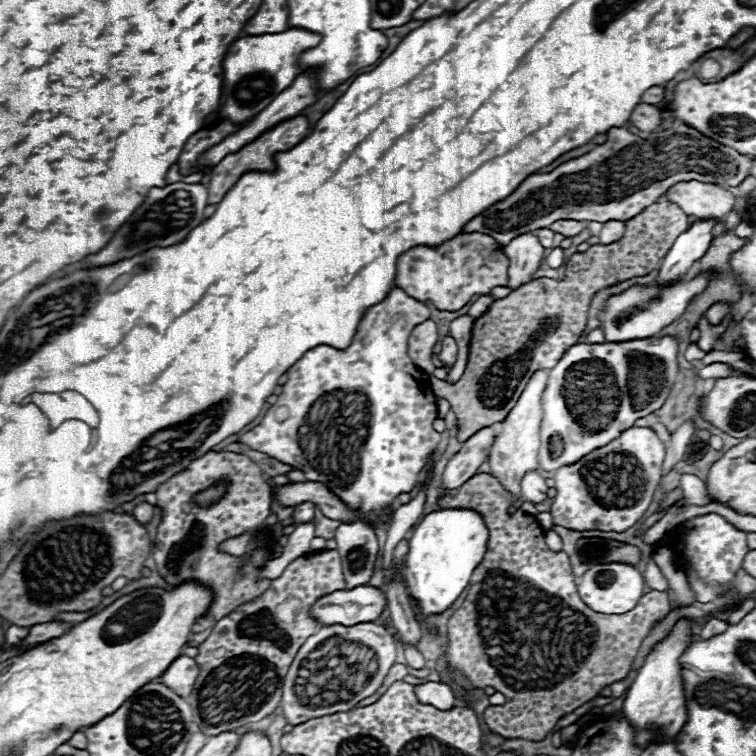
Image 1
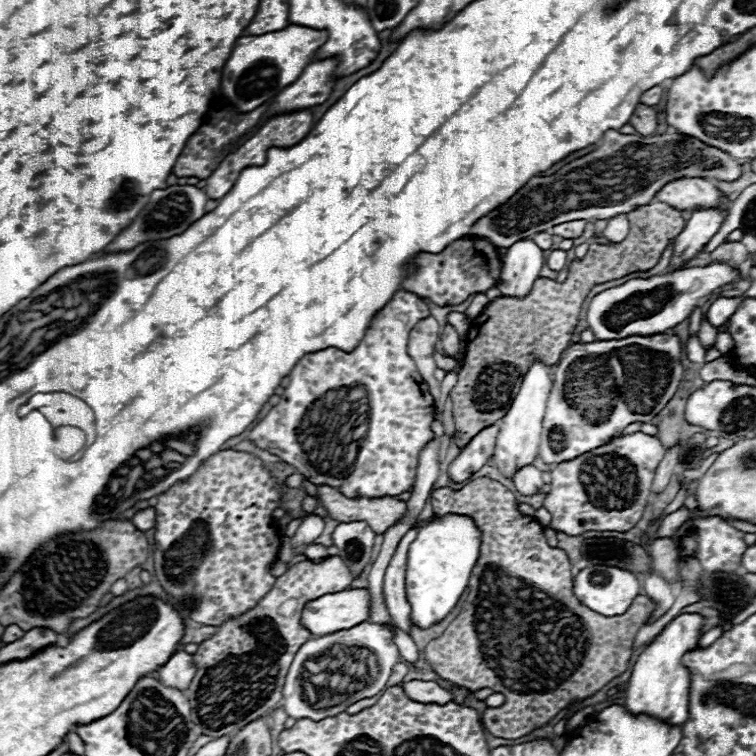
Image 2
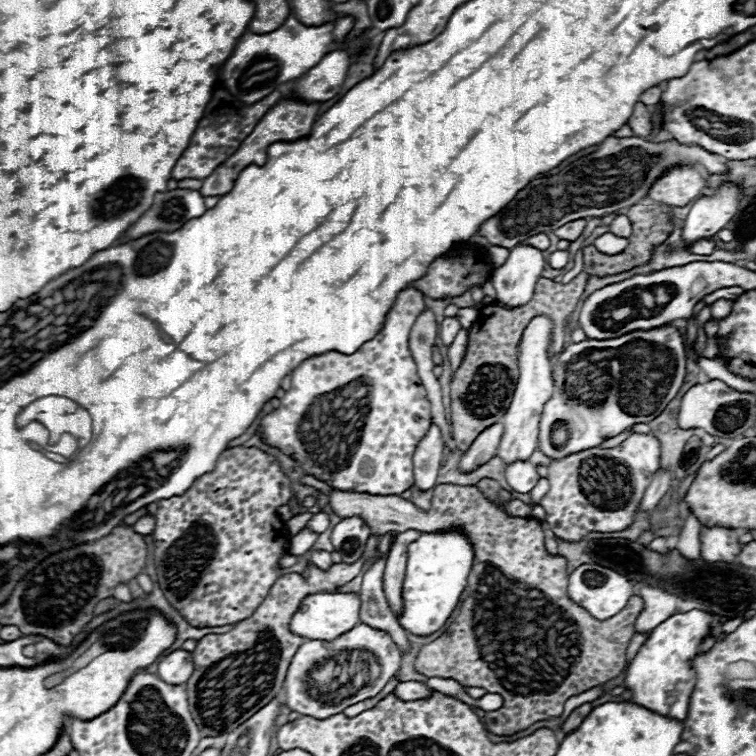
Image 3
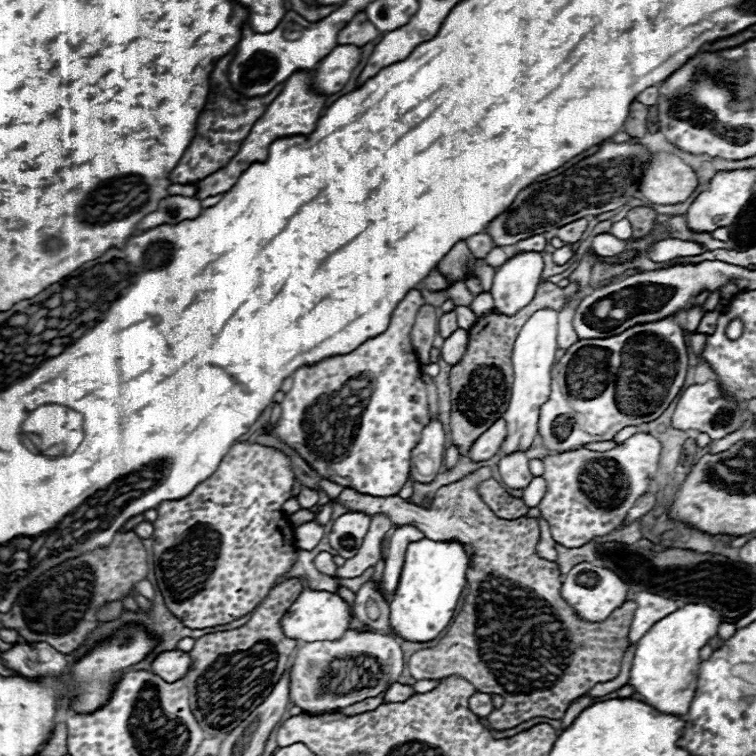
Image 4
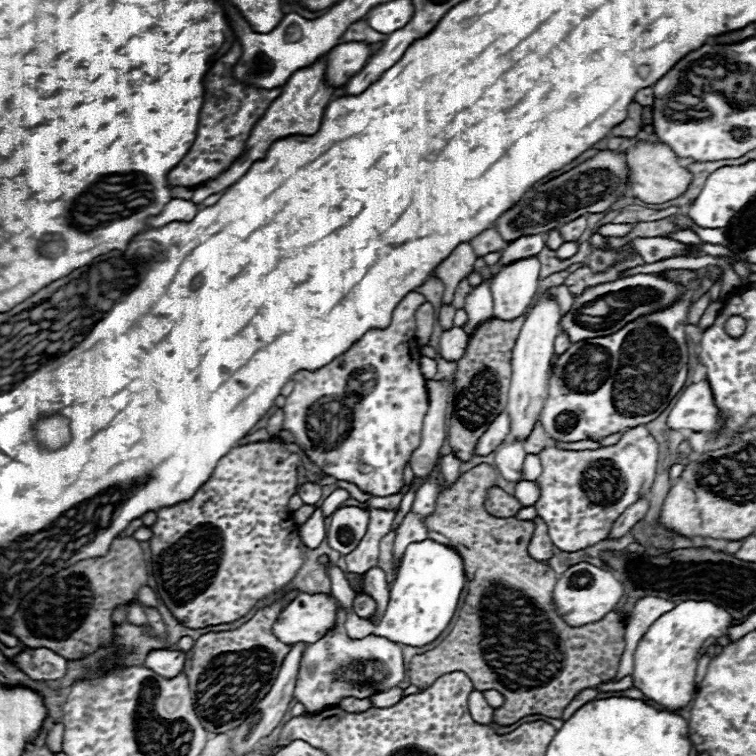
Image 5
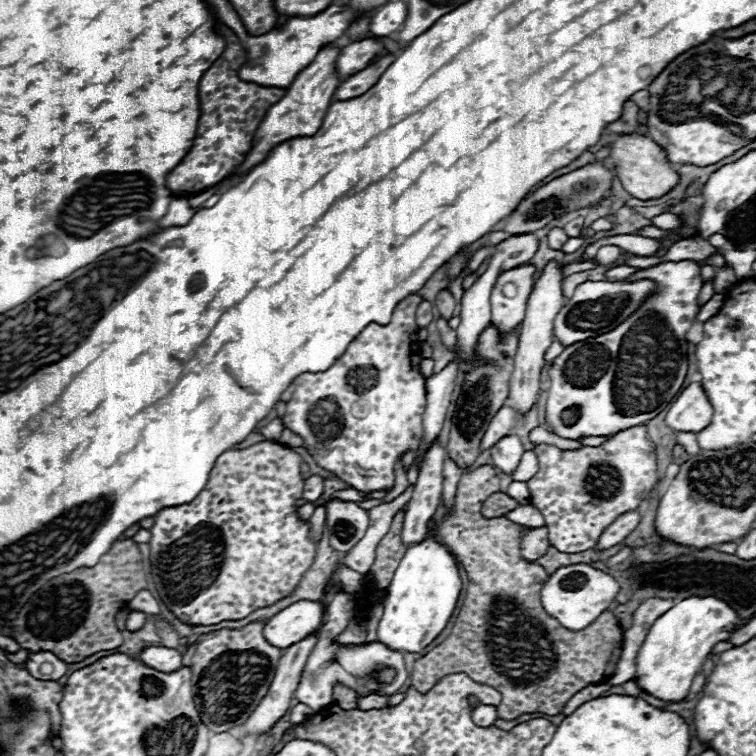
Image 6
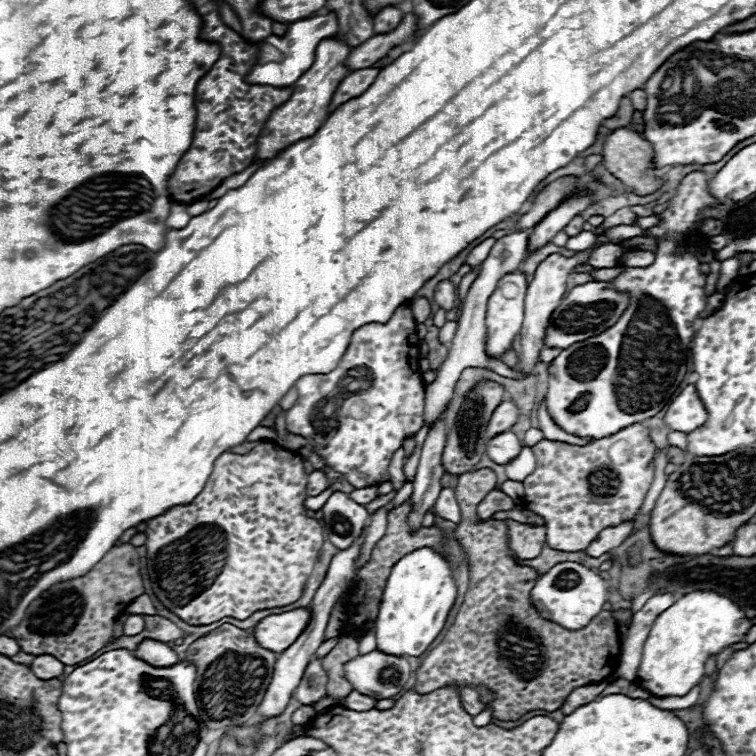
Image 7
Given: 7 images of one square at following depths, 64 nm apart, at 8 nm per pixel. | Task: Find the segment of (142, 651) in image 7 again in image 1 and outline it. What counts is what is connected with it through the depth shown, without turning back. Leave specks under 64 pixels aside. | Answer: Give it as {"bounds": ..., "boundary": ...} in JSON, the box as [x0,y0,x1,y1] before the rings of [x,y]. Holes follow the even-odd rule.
{"bounds":[160,656,200,698],"boundary":[[[178,656],[170,668],[160,676],[160,682],[168,688],[172,688],[178,696],[186,698],[192,694],[192,688],[194,688],[194,682],[196,682],[196,676],[198,676],[200,668],[196,664],[194,658],[190,656]]]}

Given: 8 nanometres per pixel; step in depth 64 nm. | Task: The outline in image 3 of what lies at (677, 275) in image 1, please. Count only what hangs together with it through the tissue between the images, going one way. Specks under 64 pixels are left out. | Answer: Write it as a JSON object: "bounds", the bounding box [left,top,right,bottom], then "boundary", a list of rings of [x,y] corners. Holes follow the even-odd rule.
{"bounds":[682,186,740,246],"boundary":[[[722,186],[712,196],[704,196],[692,204],[682,228],[684,246],[706,240],[722,230],[738,212],[740,190],[736,186]]]}

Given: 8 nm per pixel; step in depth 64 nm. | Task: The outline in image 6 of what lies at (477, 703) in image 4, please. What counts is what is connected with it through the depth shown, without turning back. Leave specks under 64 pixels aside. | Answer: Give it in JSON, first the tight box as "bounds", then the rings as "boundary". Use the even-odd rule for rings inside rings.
{"bounds":[472,702,496,726],"boundary":[[[478,702],[476,708],[472,708],[472,720],[476,726],[492,726],[496,720],[496,706]]]}

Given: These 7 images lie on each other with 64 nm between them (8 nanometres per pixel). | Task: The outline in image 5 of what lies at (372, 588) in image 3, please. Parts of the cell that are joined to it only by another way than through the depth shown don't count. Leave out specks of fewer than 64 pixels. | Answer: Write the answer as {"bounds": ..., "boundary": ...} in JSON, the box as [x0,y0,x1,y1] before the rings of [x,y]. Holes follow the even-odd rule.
{"bounds":[354,594,376,620],"boundary":[[[358,594],[356,600],[354,600],[354,612],[360,616],[360,618],[366,618],[370,620],[376,612],[376,602],[372,600],[372,596],[368,594]]]}

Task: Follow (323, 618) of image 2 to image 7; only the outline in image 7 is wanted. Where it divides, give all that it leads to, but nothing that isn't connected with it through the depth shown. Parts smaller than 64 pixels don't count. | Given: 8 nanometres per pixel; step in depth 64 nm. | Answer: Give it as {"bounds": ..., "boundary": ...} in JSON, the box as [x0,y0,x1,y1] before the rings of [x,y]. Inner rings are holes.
{"bounds":[254,608,310,654],"boundary":[[[294,608],[282,614],[272,614],[254,628],[256,640],[260,646],[280,654],[290,644],[296,642],[296,638],[306,630],[310,622],[310,610],[306,608]]]}

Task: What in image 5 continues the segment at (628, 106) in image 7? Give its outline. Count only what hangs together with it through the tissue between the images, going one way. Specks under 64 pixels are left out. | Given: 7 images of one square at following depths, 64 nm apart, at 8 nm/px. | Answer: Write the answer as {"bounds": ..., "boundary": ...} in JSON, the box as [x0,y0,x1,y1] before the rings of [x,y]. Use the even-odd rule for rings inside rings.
{"bounds":[612,102,642,138],"boundary":[[[632,102],[628,106],[628,116],[622,124],[618,124],[614,130],[612,130],[612,136],[628,136],[628,138],[634,138],[640,134],[642,130],[642,108],[638,102]]]}

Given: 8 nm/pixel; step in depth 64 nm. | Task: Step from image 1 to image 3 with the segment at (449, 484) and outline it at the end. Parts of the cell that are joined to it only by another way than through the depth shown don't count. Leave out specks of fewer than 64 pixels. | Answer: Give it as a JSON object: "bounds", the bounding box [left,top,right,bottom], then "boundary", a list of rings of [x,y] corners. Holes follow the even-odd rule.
{"bounds":[458,424,502,472],"boundary":[[[492,424],[492,428],[486,428],[484,432],[480,432],[480,436],[476,436],[470,448],[462,454],[458,468],[462,472],[472,472],[478,466],[486,464],[490,458],[496,456],[500,438],[502,438],[502,424]]]}

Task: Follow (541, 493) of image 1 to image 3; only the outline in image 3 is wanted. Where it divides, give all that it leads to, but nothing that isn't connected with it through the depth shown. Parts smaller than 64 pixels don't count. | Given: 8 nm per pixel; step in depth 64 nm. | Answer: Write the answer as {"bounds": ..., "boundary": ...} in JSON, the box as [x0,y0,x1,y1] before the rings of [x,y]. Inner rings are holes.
{"bounds":[506,462,540,494],"boundary":[[[514,462],[506,466],[506,480],[514,492],[528,494],[540,480],[540,474],[536,472],[536,466],[530,462]]]}

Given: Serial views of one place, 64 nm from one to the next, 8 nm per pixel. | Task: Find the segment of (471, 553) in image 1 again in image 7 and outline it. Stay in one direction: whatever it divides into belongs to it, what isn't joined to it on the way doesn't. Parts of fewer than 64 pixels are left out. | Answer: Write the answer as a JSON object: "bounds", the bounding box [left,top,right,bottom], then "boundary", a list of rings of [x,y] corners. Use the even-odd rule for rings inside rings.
{"bounds":[376,546,456,656],"boundary":[[[424,546],[406,554],[394,568],[384,588],[378,620],[376,640],[378,650],[394,656],[420,656],[434,642],[446,624],[448,612],[456,600],[456,582],[448,560],[436,550]]]}

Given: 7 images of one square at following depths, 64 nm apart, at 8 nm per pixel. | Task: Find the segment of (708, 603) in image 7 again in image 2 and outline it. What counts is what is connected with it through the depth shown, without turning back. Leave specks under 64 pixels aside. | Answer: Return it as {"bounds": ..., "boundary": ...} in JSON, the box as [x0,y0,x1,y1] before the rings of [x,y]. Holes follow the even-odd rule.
{"bounds":[624,614,704,726],"boundary":[[[680,614],[676,616],[648,648],[640,654],[628,688],[626,688],[626,702],[624,708],[630,714],[648,714],[666,724],[682,726],[688,720],[688,692],[690,692],[690,674],[680,664],[680,658],[696,648],[698,638],[702,634],[704,618],[700,614]]]}

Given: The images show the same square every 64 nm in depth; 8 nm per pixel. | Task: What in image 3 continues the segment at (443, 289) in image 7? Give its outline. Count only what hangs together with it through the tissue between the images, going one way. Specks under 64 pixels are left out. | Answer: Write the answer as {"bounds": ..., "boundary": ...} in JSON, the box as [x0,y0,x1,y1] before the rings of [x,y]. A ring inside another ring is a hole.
{"bounds":[440,318,462,348],"boundary":[[[446,318],[442,324],[440,324],[440,340],[442,340],[442,344],[448,348],[452,342],[454,342],[454,338],[456,338],[456,334],[458,334],[458,330],[460,330],[462,326],[460,326],[460,322],[456,320],[456,318]]]}

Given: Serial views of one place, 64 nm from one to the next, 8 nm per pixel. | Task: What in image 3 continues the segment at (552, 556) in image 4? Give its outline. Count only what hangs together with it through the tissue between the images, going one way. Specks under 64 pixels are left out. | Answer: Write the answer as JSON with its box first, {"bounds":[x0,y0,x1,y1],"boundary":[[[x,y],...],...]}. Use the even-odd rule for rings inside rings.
{"bounds":[542,522,558,554],"boundary":[[[542,522],[542,528],[544,528],[544,544],[546,544],[546,550],[550,554],[556,554],[556,546],[558,546],[558,538],[554,536],[554,532],[550,530],[550,526],[546,522]]]}

